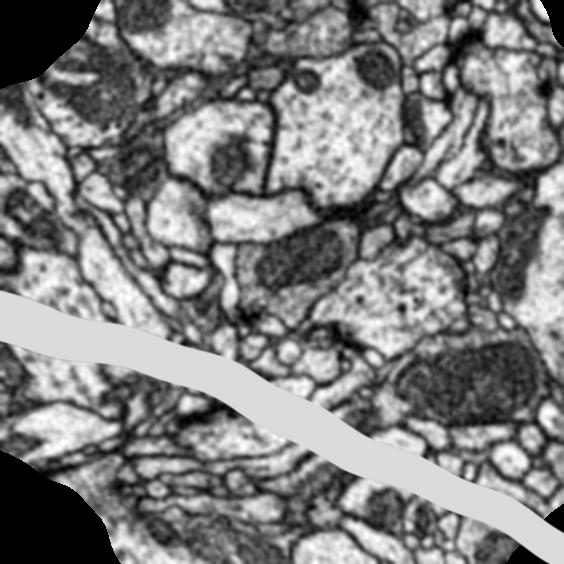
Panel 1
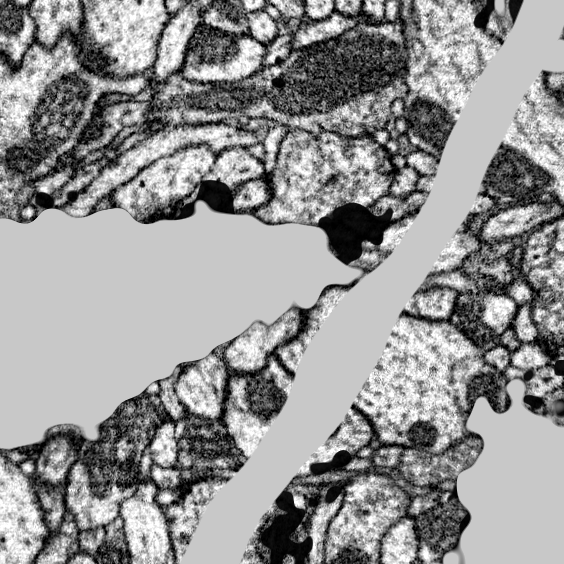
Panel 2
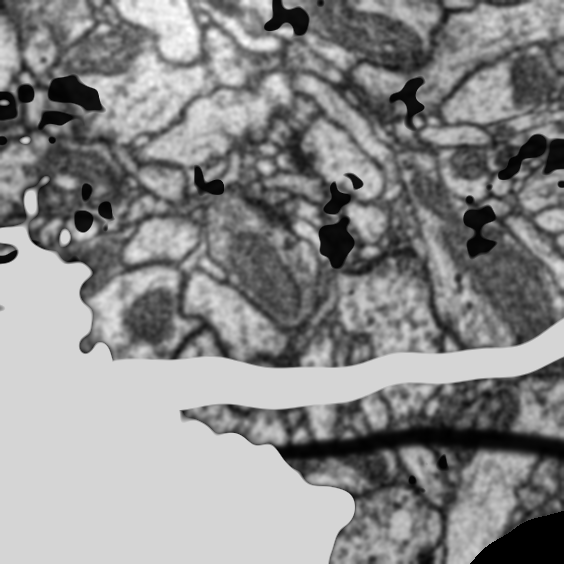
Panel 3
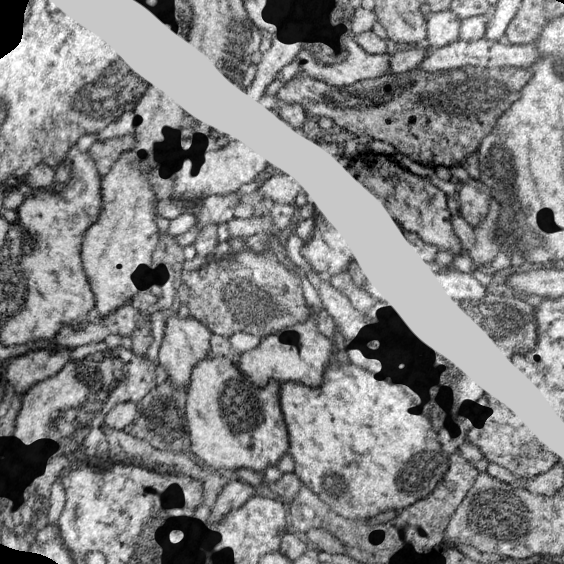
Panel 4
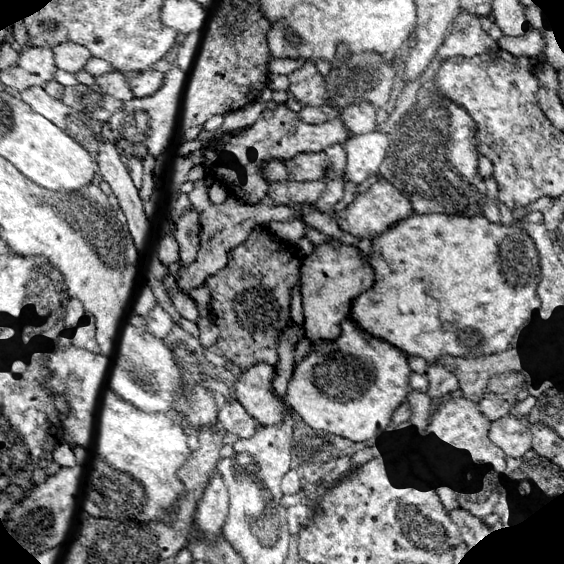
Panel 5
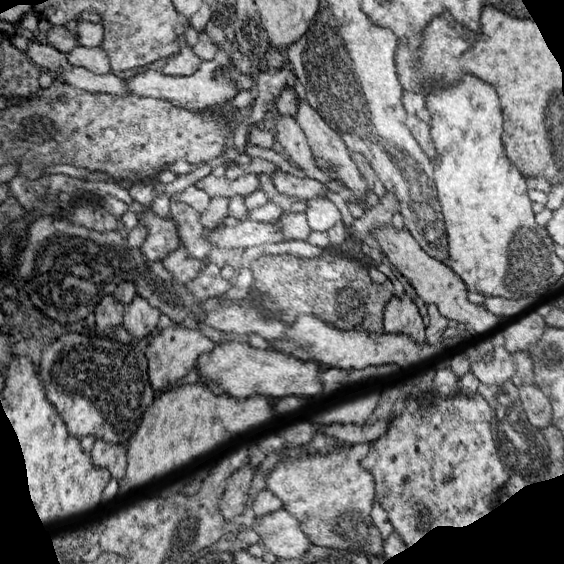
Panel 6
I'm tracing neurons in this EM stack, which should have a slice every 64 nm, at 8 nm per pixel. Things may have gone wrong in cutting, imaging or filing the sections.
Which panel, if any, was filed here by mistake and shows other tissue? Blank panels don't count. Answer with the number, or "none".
none

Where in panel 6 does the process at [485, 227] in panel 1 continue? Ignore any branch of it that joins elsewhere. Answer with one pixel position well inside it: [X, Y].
[137, 236]

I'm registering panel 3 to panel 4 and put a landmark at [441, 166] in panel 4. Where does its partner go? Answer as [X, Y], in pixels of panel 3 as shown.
[454, 333]

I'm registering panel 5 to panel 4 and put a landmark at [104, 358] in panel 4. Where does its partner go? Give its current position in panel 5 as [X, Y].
[240, 466]

